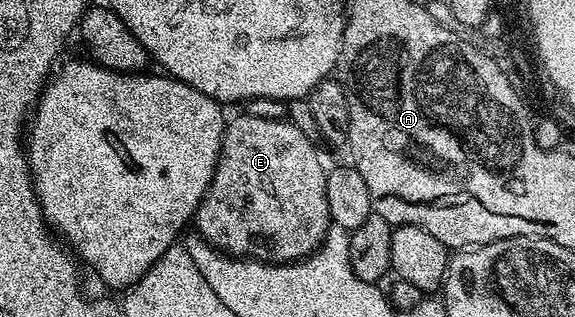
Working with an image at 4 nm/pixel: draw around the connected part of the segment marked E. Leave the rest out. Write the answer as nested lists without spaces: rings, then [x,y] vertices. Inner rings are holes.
[[[230,117],[221,136],[221,151],[211,184],[195,215],[195,230],[216,250],[235,258],[284,264],[299,262],[316,252],[328,232],[327,166],[317,155],[315,142],[290,120]]]

